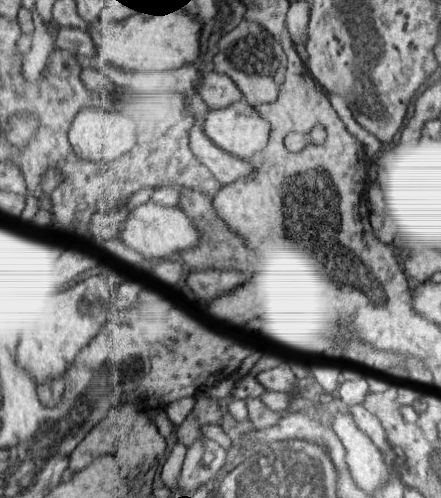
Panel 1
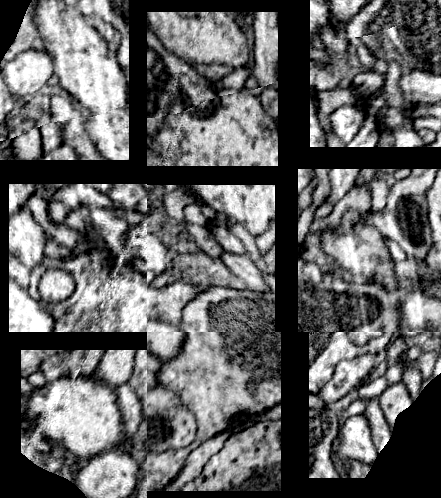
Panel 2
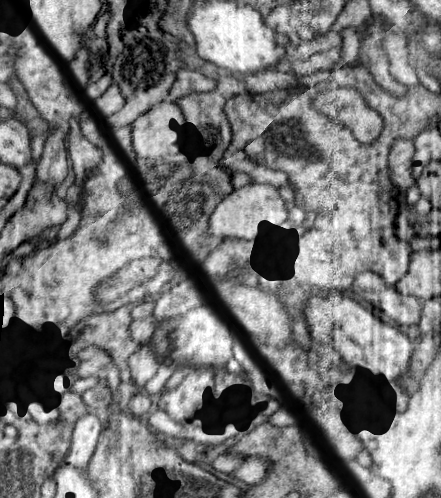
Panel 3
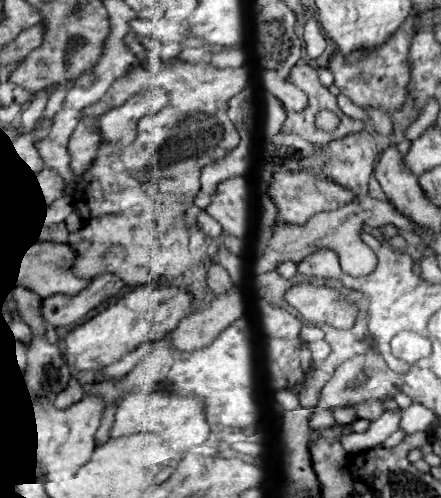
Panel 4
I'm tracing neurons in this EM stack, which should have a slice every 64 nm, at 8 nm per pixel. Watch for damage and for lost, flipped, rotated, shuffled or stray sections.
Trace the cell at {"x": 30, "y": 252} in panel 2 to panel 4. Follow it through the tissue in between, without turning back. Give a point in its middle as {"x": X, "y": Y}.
{"x": 47, "y": 188}

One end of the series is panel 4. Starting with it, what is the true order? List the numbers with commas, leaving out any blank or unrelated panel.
4, 3, 1, 2

